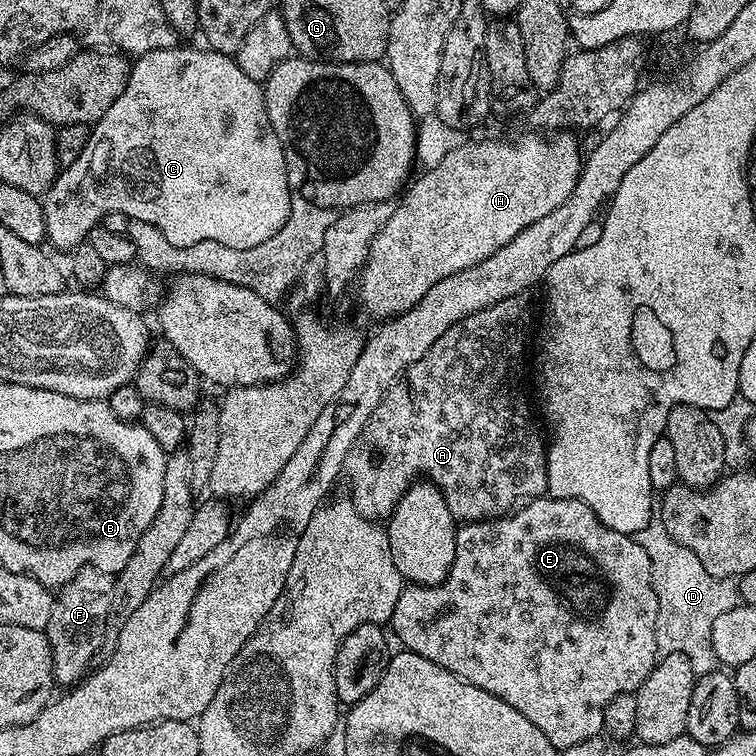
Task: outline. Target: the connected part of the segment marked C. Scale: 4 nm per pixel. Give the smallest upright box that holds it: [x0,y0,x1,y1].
[42,47,294,250]

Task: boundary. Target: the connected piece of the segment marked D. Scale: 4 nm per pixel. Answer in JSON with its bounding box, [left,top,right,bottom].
[634,522,737,674]

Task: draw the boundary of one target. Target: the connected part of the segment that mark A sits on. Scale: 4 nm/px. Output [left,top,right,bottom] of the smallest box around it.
[344,296,548,522]

